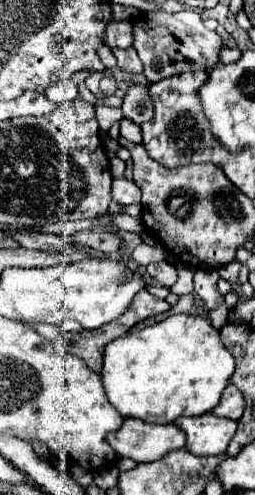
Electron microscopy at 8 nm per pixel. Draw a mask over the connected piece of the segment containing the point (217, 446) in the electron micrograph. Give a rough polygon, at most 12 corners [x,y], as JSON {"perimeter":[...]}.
{"perimeter":[[206,412],[174,422],[186,450],[226,452],[238,422]]}

